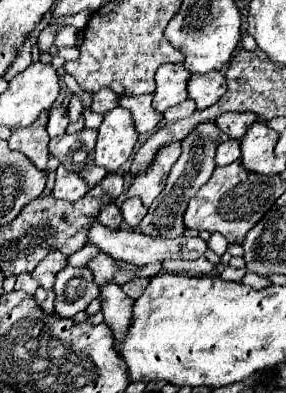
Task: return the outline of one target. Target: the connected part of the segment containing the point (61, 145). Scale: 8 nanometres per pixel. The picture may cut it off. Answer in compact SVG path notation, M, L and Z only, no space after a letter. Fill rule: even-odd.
M96 130L62 134L50 140L50 154L56 156L68 170L80 174L86 184L94 186L106 176L104 168L94 164L92 156L94 144L96 144Z

